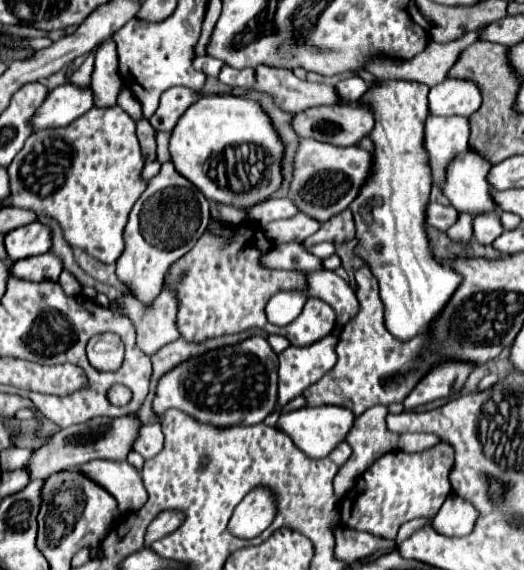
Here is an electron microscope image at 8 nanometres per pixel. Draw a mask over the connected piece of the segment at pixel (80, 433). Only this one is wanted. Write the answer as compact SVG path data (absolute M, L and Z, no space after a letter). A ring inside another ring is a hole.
M126 415L126 417L94 417L88 423L72 425L66 429L60 429L48 445L38 449L28 463L30 477L32 479L46 479L48 475L62 471L62 469L72 469L76 465L88 463L92 459L110 459L110 461L124 461L126 455L130 453L130 447L138 435L140 423L136 417Z

